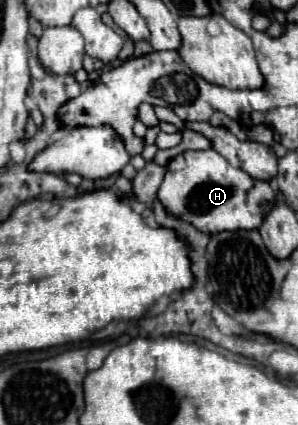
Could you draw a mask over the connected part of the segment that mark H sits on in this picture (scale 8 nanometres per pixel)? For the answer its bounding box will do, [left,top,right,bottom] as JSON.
[158,150,282,234]

